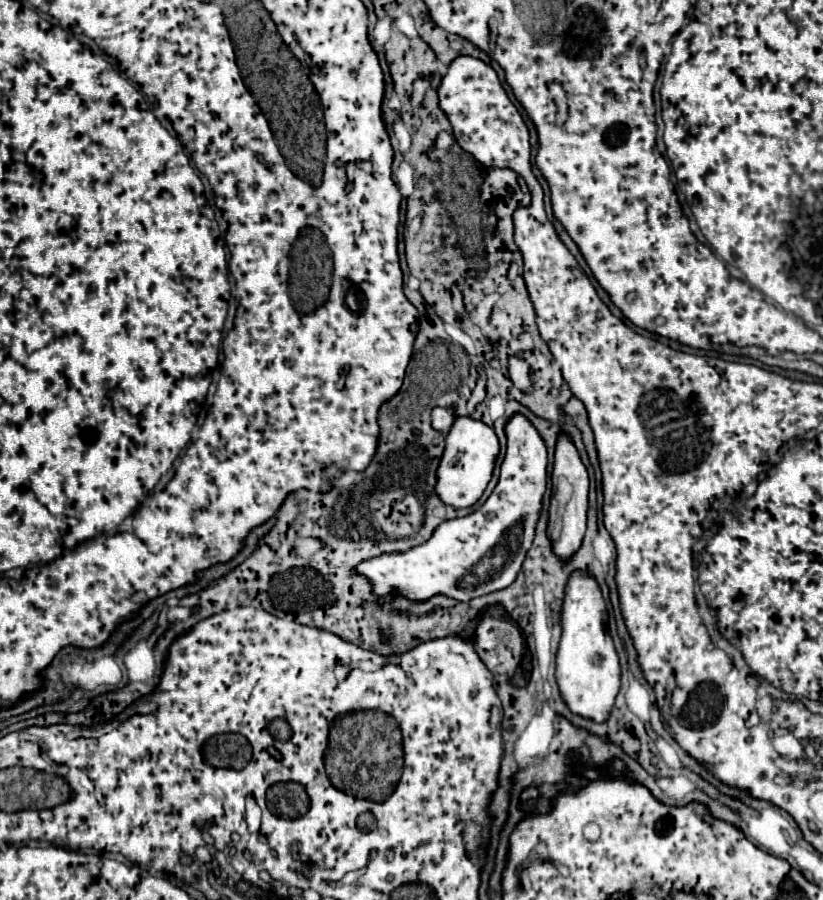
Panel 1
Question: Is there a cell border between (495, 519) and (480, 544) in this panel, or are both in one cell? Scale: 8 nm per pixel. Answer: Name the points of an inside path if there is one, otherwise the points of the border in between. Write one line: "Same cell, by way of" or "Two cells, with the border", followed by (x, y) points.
Same cell, by way of (493, 533)

